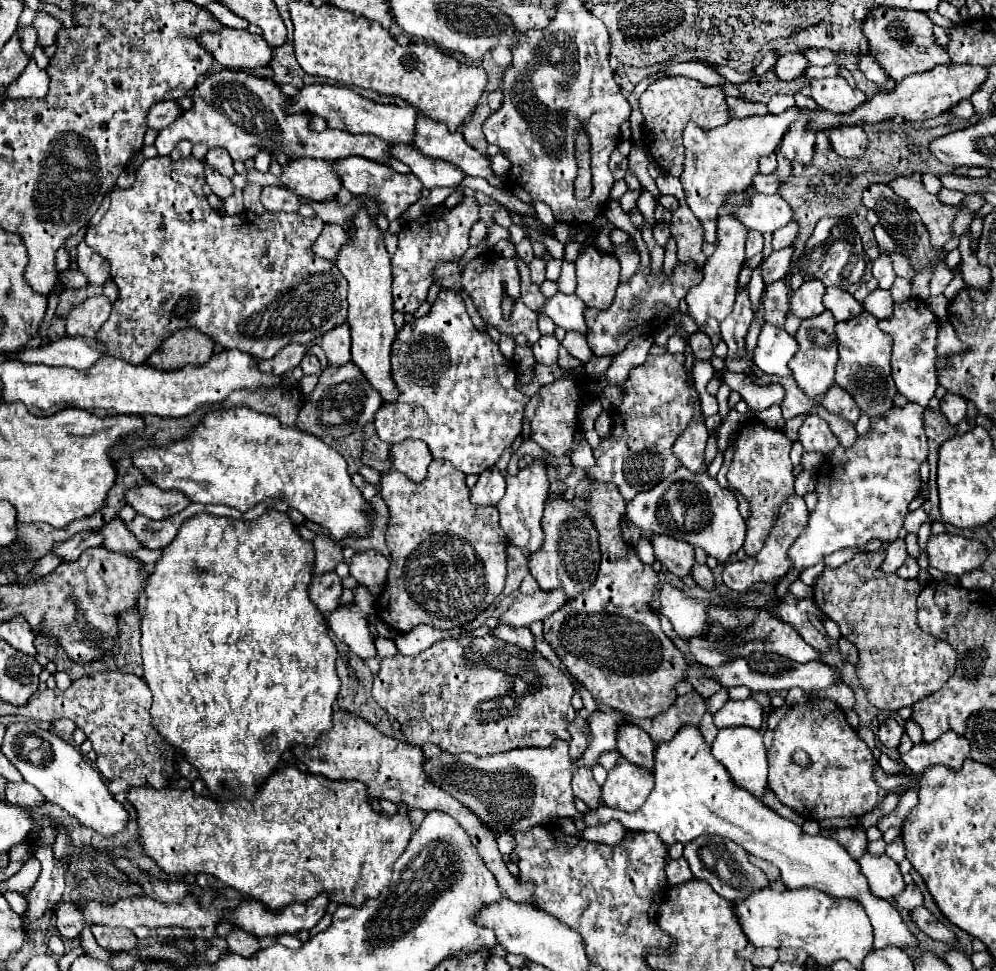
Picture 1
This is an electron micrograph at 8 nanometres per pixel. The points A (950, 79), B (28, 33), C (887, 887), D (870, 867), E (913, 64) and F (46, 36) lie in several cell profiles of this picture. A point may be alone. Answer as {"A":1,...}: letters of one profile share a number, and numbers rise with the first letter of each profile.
{"A":1,"B":2,"C":3,"D":3,"E":4,"F":5}

